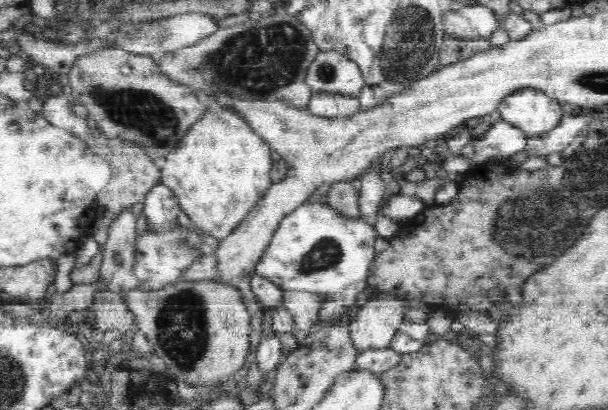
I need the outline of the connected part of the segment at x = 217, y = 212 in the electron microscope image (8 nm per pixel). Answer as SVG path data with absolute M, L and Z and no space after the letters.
M212 103L210 111L192 127L183 143L161 161L161 184L174 194L178 206L184 215L188 215L193 226L208 237L221 240L240 226L269 193L273 185L270 178L273 166L270 151L271 148L263 137L254 133L239 115Z

